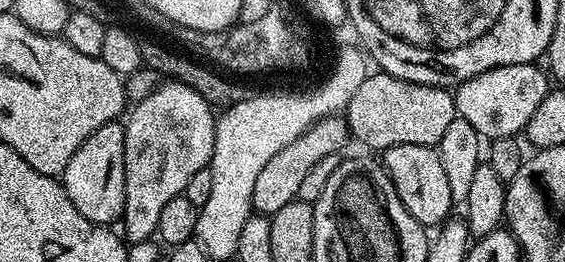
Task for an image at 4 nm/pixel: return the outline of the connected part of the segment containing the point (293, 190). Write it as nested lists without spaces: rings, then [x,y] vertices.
[[[337,114],[316,121],[299,139],[292,141],[292,145],[284,145],[284,149],[280,149],[276,157],[270,158],[264,169],[260,169],[260,177],[256,177],[256,189],[252,189],[254,211],[269,217],[284,209],[284,205],[298,198],[300,184],[304,182],[304,177],[308,177],[310,170],[319,161],[324,161],[324,157],[338,155],[346,139],[350,138],[351,134],[345,118]]]

